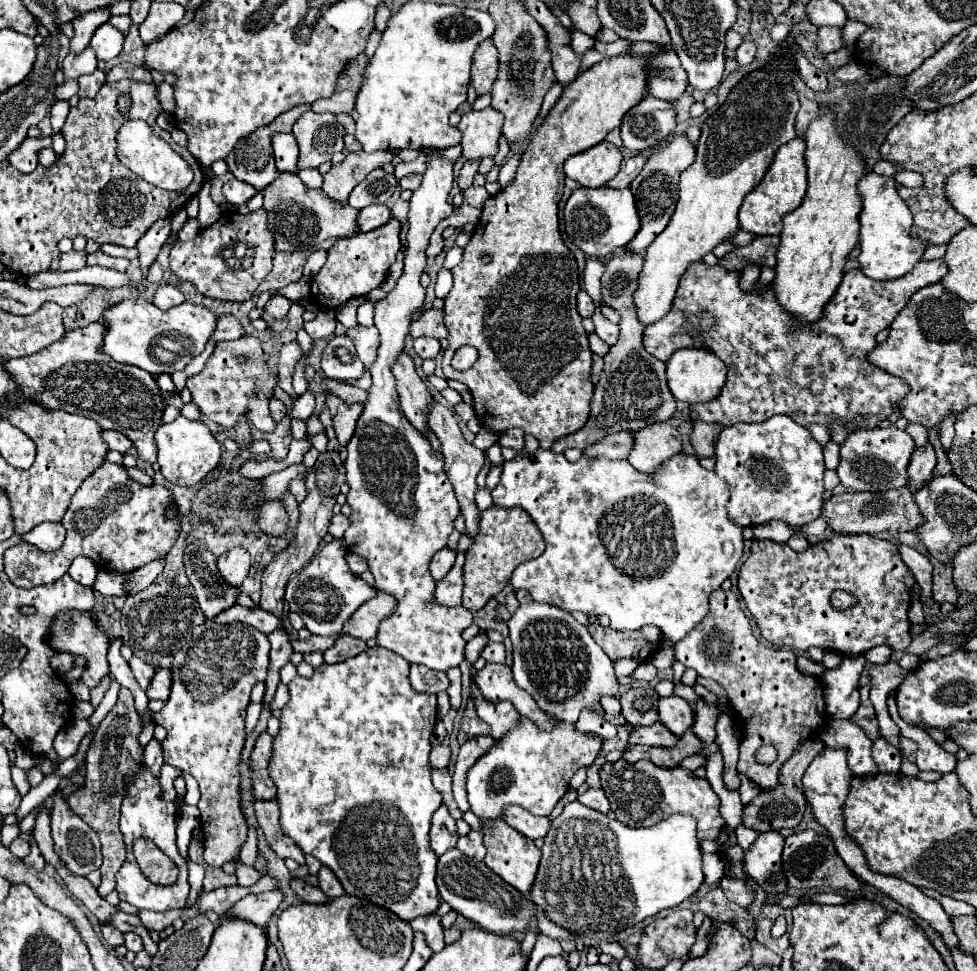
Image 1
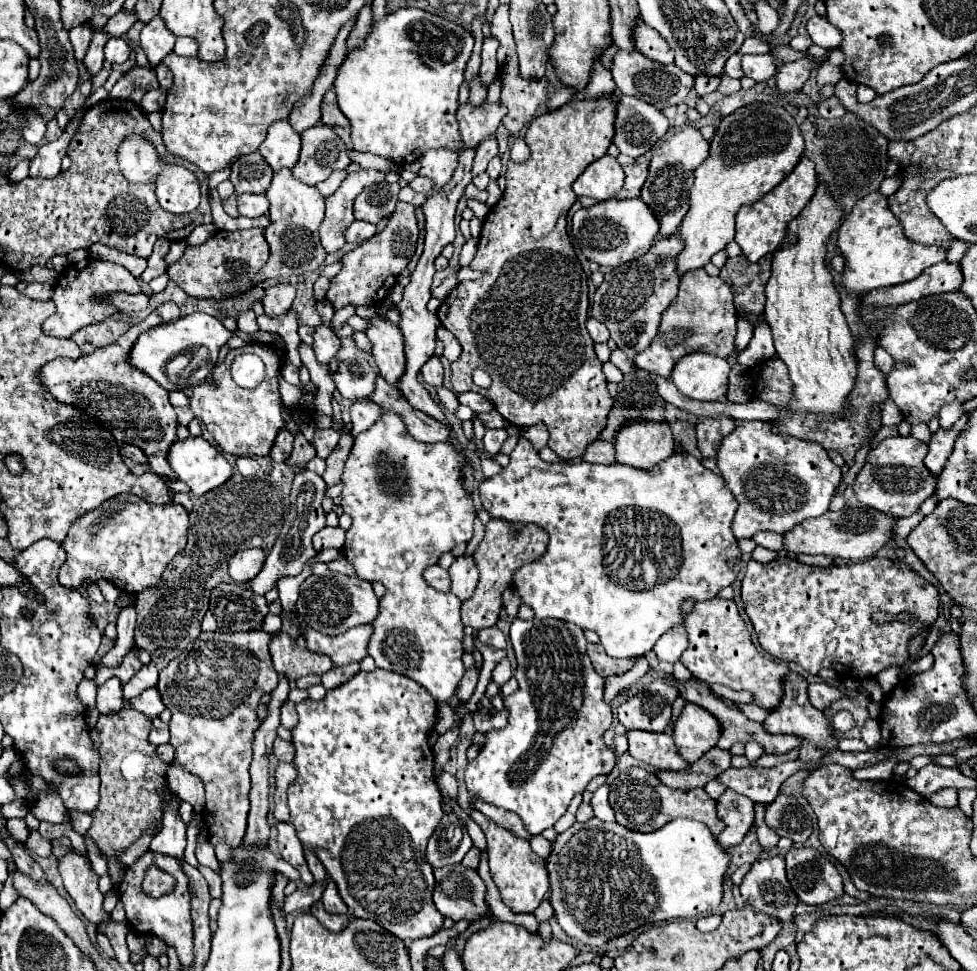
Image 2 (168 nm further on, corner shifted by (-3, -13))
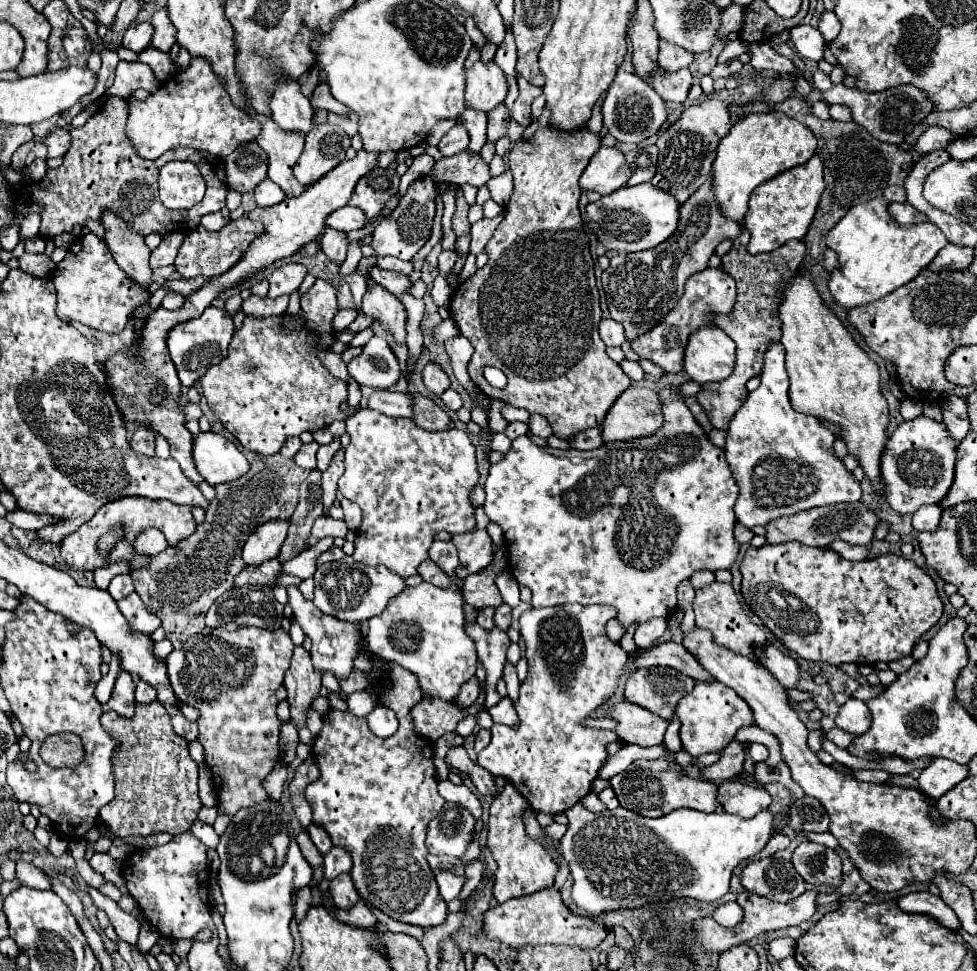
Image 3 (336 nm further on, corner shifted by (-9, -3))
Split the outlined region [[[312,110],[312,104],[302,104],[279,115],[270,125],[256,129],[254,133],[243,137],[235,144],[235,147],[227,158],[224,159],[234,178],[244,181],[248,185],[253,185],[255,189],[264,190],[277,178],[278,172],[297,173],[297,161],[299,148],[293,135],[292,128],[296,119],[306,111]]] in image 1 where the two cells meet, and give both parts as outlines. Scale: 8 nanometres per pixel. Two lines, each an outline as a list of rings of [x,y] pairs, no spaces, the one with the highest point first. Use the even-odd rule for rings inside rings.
[[[302,104],[297,107],[279,115],[270,125],[263,126],[262,128],[256,129],[254,133],[243,137],[242,140],[235,144],[235,147],[227,158],[224,159],[228,165],[228,171],[230,171],[234,178],[239,181],[244,181],[248,185],[253,185],[255,189],[264,190],[267,185],[275,181],[278,175],[278,169],[274,161],[274,155],[271,147],[271,137],[275,132],[292,132],[293,124],[296,119],[300,117],[306,111],[312,110],[312,104]]]
[[[293,132],[273,133],[271,147],[278,172],[298,172],[297,161],[299,148]]]

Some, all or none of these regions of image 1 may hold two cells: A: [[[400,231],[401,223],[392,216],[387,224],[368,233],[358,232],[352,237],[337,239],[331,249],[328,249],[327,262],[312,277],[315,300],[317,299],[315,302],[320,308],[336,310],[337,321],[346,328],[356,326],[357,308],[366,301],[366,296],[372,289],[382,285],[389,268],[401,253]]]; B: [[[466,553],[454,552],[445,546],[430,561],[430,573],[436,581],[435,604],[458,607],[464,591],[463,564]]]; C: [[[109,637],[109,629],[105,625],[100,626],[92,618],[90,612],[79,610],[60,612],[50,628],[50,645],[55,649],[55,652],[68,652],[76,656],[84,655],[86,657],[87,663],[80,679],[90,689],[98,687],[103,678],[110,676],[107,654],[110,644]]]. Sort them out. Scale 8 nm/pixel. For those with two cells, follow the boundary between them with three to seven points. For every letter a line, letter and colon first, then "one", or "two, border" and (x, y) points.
A: two, border (365, 296), (350, 296), (336, 310)
B: two, border (456, 552), (455, 560), (449, 570), (436, 582)
C: one

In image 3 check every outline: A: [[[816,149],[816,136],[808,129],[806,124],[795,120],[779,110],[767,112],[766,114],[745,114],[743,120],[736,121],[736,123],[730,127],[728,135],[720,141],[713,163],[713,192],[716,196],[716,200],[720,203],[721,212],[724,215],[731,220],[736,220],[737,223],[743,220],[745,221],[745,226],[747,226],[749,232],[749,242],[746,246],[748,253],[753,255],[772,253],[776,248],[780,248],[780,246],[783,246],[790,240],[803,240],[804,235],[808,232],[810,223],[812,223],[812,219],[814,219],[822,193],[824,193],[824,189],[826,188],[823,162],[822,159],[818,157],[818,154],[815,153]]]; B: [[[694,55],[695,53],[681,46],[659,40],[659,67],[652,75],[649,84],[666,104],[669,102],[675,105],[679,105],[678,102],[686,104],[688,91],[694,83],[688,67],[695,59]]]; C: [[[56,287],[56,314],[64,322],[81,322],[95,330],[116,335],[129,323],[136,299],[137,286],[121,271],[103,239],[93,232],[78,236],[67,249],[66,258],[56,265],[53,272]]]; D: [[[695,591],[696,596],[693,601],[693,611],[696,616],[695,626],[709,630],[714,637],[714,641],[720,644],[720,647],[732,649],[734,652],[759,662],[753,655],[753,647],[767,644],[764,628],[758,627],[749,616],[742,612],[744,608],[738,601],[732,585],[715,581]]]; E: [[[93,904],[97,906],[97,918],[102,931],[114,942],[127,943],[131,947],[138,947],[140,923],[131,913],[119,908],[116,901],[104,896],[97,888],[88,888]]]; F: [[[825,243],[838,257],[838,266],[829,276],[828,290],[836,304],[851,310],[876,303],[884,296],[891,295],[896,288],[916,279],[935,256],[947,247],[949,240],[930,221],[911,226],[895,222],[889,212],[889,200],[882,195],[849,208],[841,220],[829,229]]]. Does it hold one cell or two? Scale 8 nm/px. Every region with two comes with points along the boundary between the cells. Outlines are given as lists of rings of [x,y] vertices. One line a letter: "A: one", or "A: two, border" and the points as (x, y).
A: two, border (815, 153), (803, 163), (781, 171), (760, 183), (750, 193), (744, 219)
B: two, border (659, 67), (665, 71), (676, 71), (683, 67), (688, 68)
C: one
D: one
E: two, border (98, 909), (100, 908), (106, 914), (118, 941)
F: one

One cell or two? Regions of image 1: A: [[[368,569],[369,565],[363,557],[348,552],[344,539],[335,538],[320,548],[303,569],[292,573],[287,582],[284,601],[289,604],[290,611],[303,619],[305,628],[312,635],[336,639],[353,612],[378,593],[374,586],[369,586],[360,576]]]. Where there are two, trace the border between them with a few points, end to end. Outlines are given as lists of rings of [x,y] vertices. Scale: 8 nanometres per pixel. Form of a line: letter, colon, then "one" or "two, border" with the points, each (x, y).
A: two, border (347, 551), (345, 555), (346, 562), (349, 568), (359, 576)

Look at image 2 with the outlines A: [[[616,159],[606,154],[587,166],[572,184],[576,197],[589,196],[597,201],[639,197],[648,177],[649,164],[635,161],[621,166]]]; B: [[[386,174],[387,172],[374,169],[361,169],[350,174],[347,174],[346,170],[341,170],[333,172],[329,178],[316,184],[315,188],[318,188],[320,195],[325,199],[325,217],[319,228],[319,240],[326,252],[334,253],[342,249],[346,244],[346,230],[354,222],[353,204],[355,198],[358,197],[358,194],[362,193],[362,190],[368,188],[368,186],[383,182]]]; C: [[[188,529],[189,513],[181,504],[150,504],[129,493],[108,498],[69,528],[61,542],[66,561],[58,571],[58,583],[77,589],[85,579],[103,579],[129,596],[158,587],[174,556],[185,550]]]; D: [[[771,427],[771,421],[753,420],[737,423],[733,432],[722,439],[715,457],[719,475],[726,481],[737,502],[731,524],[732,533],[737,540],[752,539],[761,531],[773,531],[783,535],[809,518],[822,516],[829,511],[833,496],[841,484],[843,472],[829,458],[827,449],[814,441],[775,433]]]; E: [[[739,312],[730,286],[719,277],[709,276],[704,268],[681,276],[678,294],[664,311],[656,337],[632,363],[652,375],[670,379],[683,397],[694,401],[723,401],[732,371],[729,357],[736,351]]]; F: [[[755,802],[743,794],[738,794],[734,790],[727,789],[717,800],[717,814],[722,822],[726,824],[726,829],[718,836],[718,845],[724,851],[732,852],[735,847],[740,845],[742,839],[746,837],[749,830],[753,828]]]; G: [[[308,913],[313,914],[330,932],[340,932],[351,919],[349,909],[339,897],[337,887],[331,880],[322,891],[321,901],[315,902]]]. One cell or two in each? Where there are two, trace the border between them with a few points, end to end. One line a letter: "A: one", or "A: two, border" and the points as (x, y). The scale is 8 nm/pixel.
A: two, border (623, 166), (623, 185), (616, 196)
B: two, border (347, 174), (339, 186), (324, 198)
C: one
D: one
E: two, border (728, 359), (712, 353), (692, 351), (686, 353), (673, 366), (669, 373), (669, 378)
F: one
G: two, border (321, 901), (322, 906), (330, 913), (349, 915)

